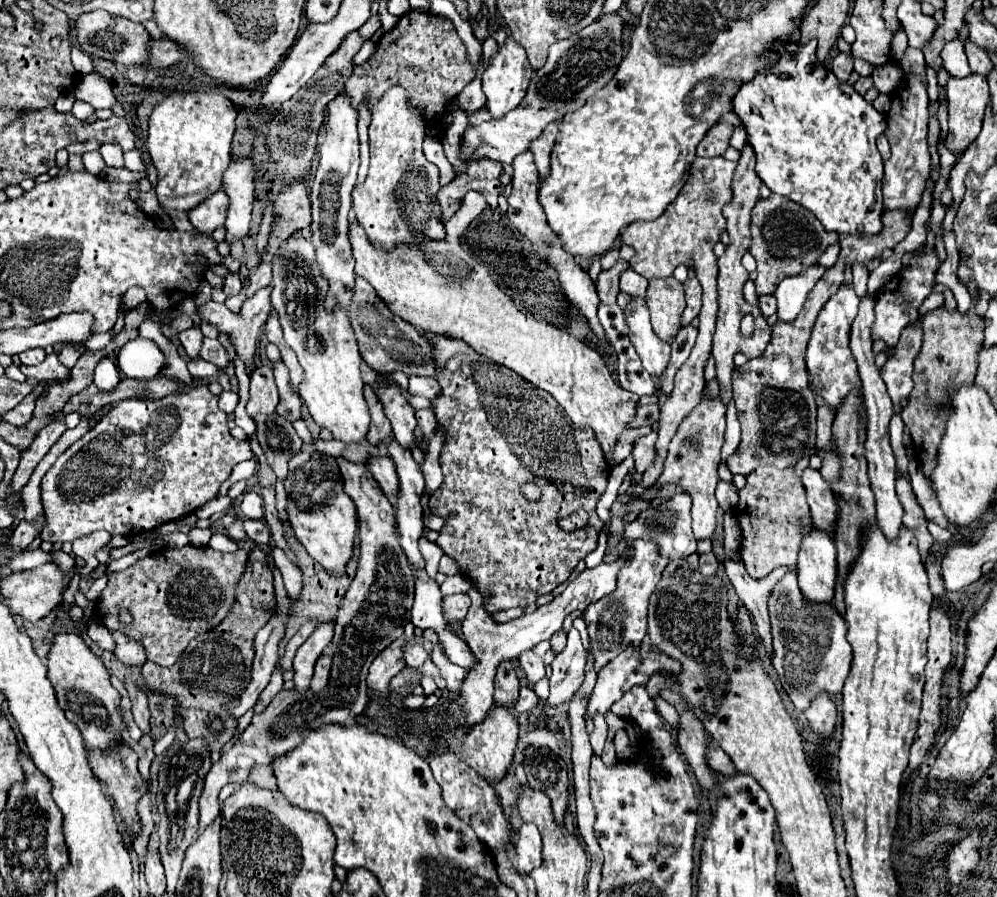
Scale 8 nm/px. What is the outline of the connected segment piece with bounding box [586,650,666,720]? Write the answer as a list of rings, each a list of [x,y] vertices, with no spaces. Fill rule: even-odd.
[[[636,650],[620,652],[598,672],[598,682],[588,700],[586,718],[592,720],[596,714],[604,716],[626,690],[636,684],[646,684],[648,678],[658,672],[658,662],[666,666],[664,658],[654,658],[654,650],[644,656]]]

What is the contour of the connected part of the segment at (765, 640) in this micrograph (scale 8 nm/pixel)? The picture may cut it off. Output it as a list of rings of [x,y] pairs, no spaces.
[[[726,556],[724,568],[726,568],[726,574],[728,574],[732,586],[736,588],[736,594],[742,598],[742,602],[746,602],[746,608],[754,614],[754,624],[756,624],[758,636],[760,636],[762,644],[766,646],[766,652],[772,660],[774,650],[772,650],[772,626],[770,626],[770,614],[768,614],[768,600],[772,596],[774,586],[782,580],[782,576],[788,572],[796,572],[796,568],[780,566],[770,576],[766,576],[764,580],[752,578],[746,572],[744,564],[736,562],[736,558]]]

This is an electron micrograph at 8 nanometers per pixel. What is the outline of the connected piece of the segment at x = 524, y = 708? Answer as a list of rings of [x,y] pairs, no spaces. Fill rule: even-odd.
[[[522,686],[520,700],[518,700],[518,706],[516,706],[516,716],[522,714],[522,712],[528,712],[532,708],[536,708],[538,702],[540,702],[540,698],[536,696],[536,692],[532,688],[528,688],[528,686]]]

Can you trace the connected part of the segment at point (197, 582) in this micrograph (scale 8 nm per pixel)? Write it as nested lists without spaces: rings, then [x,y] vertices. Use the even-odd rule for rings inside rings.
[[[184,546],[184,548],[158,548],[150,556],[138,560],[130,568],[122,572],[110,574],[108,586],[102,592],[98,600],[98,616],[106,624],[108,630],[120,630],[128,638],[140,642],[146,650],[148,660],[156,662],[158,666],[172,666],[182,650],[186,648],[186,642],[194,638],[196,634],[202,634],[206,630],[212,630],[218,626],[234,608],[234,592],[236,586],[246,572],[248,566],[248,550],[236,550],[232,554],[222,554],[212,550],[210,546]],[[126,608],[132,614],[132,624],[122,624],[118,620],[120,610]]]

